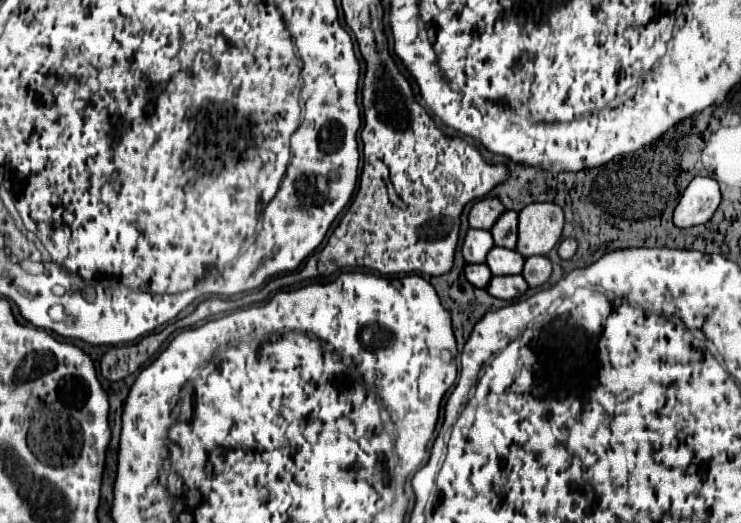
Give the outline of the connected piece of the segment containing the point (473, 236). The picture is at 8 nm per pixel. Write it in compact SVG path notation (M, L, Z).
M468 228L462 242L462 256L468 264L480 264L486 260L486 254L492 246L494 246L494 240L488 230Z

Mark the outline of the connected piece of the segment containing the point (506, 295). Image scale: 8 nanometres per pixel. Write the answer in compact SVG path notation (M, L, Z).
M492 276L492 280L486 286L486 292L494 298L512 300L518 294L522 294L526 288L528 284L522 276Z

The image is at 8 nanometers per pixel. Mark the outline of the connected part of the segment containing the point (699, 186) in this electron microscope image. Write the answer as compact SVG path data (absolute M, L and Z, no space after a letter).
M696 176L686 192L682 194L676 210L674 210L674 224L680 228L698 226L712 218L720 204L720 186L714 178Z

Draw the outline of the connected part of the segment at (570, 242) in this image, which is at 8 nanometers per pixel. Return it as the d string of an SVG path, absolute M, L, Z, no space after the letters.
M564 238L560 244L558 244L558 256L560 258L572 258L576 252L576 240L574 238Z

